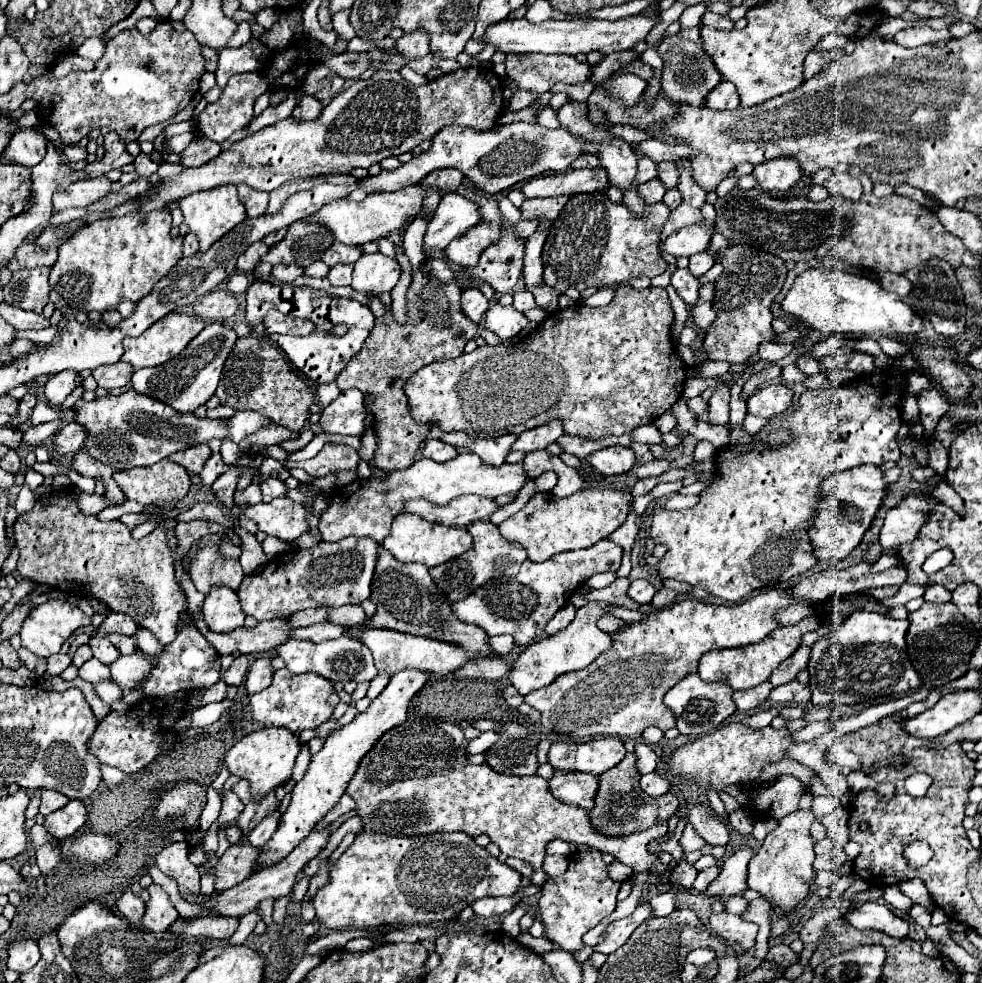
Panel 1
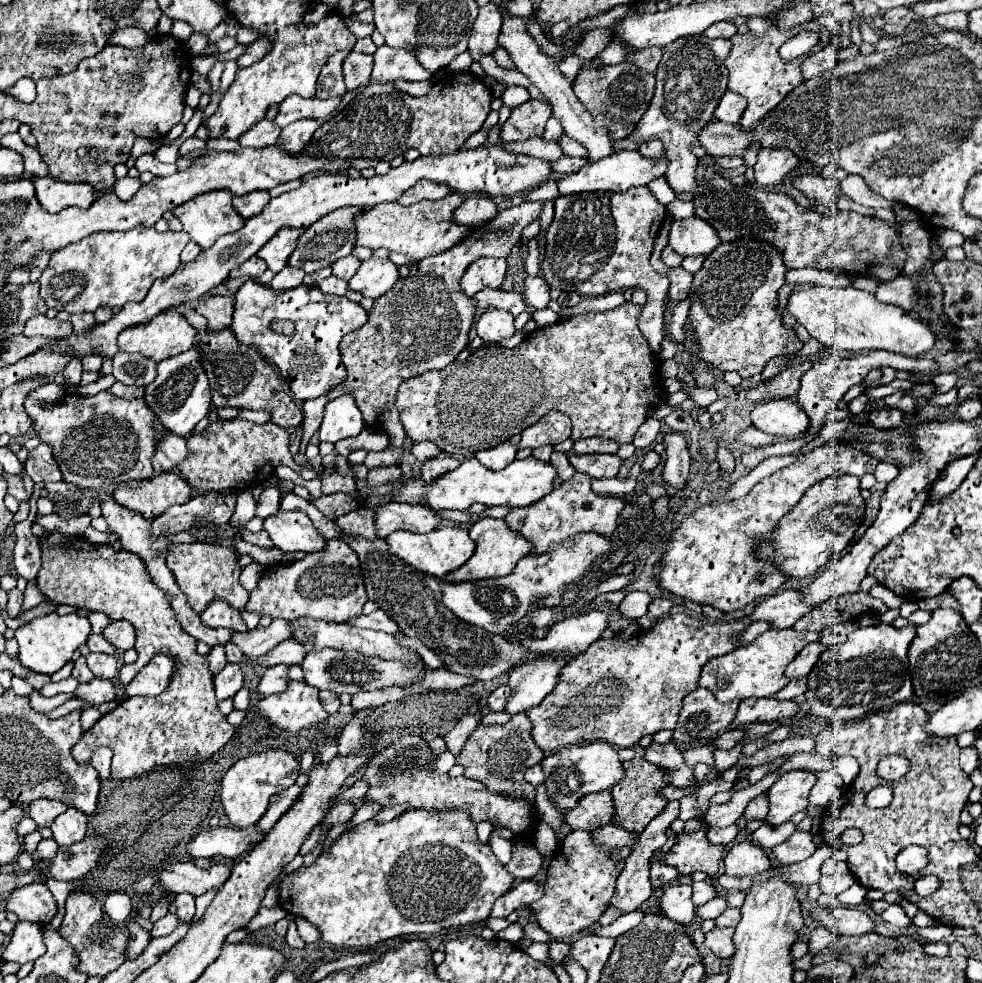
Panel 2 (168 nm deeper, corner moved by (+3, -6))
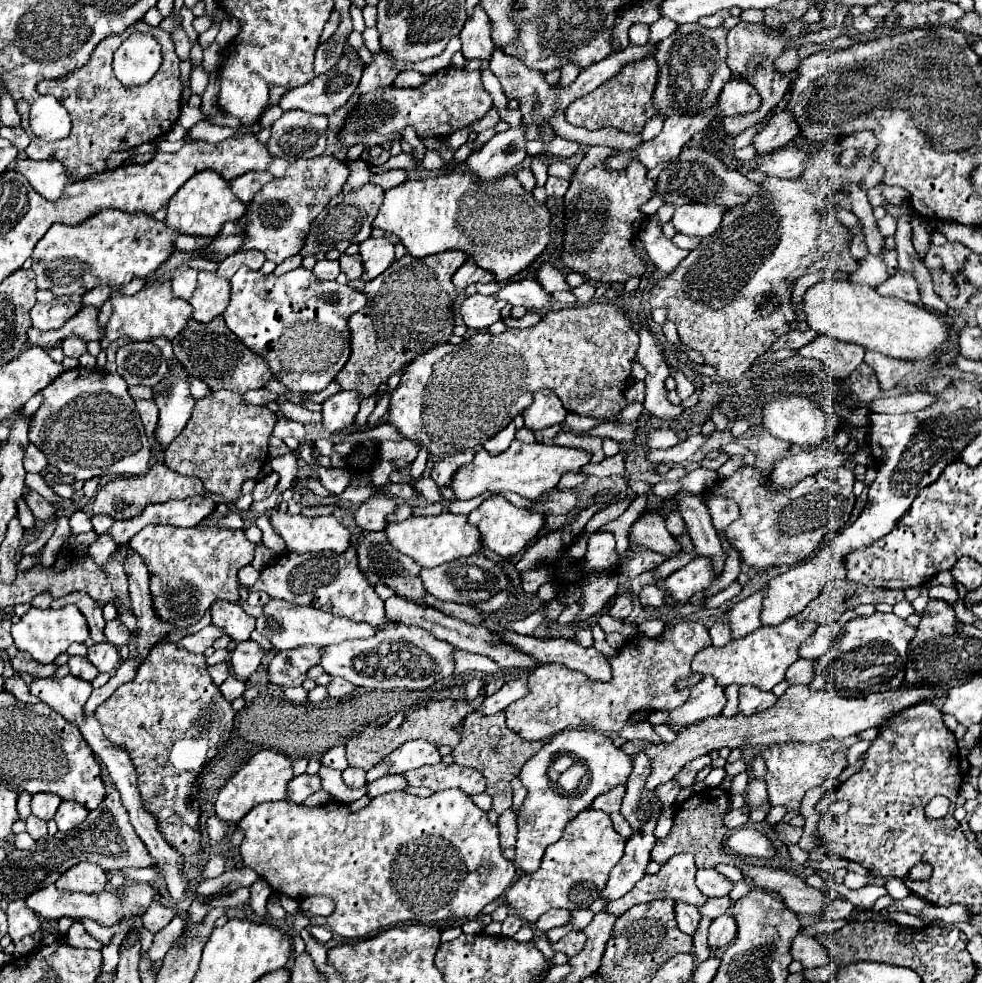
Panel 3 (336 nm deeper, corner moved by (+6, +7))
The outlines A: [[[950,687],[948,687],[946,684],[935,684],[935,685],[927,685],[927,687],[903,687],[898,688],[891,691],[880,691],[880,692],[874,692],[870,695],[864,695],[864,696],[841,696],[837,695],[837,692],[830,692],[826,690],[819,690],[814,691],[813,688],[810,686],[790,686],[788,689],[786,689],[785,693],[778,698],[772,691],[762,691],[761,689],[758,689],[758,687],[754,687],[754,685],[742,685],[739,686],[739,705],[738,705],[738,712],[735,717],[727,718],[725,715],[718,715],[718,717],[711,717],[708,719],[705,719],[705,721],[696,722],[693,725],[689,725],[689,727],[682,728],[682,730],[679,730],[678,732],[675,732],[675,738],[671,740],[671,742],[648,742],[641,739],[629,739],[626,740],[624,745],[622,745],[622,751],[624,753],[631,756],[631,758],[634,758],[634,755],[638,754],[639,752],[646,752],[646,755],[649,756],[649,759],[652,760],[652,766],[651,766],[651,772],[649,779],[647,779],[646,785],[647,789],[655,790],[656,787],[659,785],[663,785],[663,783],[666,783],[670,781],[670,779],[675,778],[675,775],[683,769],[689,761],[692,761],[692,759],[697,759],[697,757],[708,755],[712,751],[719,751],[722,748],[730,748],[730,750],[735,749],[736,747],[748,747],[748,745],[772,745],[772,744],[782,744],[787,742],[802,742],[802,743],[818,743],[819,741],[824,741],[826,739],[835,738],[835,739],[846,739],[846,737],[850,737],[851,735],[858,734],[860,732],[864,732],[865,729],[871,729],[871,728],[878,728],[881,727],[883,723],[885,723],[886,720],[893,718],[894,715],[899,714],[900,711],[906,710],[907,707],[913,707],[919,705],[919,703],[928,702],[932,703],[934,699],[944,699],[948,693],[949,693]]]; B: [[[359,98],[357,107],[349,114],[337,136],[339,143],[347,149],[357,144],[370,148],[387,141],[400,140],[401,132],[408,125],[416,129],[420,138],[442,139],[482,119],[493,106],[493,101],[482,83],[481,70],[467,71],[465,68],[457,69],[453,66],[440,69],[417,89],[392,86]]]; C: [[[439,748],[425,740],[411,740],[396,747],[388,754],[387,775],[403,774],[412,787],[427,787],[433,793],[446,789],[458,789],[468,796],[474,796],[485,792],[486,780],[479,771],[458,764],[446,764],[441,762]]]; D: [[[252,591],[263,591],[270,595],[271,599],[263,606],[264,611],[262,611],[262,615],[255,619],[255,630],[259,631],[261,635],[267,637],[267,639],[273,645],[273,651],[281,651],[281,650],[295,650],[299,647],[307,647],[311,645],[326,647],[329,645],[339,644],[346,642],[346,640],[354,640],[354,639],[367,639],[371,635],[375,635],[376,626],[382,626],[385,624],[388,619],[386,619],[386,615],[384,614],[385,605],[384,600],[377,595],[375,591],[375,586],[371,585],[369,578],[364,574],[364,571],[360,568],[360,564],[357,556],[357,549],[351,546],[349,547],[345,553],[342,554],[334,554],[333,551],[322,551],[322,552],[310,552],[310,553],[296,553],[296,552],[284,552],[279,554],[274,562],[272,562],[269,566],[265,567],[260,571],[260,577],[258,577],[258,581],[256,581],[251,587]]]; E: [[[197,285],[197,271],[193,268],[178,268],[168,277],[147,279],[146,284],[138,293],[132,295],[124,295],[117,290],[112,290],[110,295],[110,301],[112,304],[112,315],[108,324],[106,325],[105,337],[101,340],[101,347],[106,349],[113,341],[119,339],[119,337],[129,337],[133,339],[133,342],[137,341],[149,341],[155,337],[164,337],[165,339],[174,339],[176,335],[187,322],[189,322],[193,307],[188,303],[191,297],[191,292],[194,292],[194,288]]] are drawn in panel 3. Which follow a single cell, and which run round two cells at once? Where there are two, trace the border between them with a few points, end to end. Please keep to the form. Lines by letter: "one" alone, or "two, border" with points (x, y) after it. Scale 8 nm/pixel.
A: two, border (778, 698), (772, 706), (764, 710), (749, 715), (739, 714)
B: one
C: two, border (440, 762), (424, 764), (402, 773)
D: two, border (271, 598), (313, 606), (357, 622), (367, 622), (375, 627)
E: two, border (170, 276), (172, 291), (177, 296), (187, 300)

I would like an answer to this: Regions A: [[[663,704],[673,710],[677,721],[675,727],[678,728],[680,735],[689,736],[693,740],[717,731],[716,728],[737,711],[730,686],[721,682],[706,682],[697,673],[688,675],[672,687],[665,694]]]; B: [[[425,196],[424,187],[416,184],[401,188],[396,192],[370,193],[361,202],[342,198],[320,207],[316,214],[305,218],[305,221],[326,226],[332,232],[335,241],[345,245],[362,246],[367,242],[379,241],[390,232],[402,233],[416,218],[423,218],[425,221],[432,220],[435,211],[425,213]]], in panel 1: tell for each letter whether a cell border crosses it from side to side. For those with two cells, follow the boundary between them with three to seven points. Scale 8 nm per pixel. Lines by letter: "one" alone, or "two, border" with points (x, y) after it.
A: one
B: one

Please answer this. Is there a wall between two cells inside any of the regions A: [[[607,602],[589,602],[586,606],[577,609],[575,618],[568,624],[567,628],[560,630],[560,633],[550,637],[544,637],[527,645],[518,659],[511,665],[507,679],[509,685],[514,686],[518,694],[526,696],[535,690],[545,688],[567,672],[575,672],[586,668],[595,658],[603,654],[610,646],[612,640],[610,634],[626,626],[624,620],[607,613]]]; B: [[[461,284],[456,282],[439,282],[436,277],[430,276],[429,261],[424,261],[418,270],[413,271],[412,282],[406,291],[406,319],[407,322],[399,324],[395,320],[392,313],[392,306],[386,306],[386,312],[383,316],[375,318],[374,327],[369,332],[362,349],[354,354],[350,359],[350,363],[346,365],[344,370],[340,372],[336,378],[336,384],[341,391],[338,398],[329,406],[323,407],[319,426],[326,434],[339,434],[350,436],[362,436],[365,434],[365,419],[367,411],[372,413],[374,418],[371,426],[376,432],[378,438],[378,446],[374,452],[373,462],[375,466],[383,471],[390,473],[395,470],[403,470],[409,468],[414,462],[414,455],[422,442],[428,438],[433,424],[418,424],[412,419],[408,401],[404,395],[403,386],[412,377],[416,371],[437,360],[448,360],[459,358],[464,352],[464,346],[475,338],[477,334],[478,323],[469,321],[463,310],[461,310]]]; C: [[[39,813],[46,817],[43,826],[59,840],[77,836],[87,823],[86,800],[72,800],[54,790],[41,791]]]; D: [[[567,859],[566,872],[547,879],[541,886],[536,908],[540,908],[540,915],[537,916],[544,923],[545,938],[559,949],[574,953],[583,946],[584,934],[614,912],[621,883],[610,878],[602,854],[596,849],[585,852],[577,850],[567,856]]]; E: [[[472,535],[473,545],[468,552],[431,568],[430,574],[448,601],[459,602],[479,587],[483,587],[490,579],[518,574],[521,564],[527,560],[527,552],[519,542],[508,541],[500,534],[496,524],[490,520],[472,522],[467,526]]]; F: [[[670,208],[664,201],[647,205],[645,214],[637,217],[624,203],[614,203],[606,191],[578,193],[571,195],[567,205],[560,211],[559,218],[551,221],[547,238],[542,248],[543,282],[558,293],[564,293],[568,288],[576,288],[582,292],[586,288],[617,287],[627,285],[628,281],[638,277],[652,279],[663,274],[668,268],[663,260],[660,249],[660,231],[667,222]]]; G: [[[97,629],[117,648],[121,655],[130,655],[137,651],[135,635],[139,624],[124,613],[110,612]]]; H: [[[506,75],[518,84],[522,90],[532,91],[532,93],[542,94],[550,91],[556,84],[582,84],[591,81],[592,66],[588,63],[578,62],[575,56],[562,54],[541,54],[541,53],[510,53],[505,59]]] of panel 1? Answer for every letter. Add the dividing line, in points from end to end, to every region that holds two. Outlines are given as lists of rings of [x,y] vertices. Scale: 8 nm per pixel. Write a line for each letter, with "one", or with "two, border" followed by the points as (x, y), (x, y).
A: two, border (606, 613), (597, 620), (596, 625), (609, 634)
B: two, border (341, 391), (349, 387), (357, 388), (365, 399), (364, 406), (367, 410)
C: two, border (70, 801), (57, 809), (45, 816)
D: one
E: one
F: one
G: two, border (103, 635), (106, 632), (116, 632), (134, 637)
H: one

